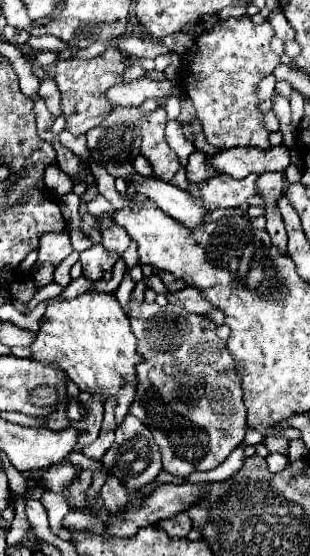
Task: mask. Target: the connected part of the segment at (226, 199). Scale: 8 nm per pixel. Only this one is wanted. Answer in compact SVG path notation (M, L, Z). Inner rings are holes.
M218 174L206 182L190 184L188 192L194 194L194 198L202 198L202 206L206 206L208 212L216 208L234 208L256 194L256 178L256 174L250 174L236 180L228 174Z

